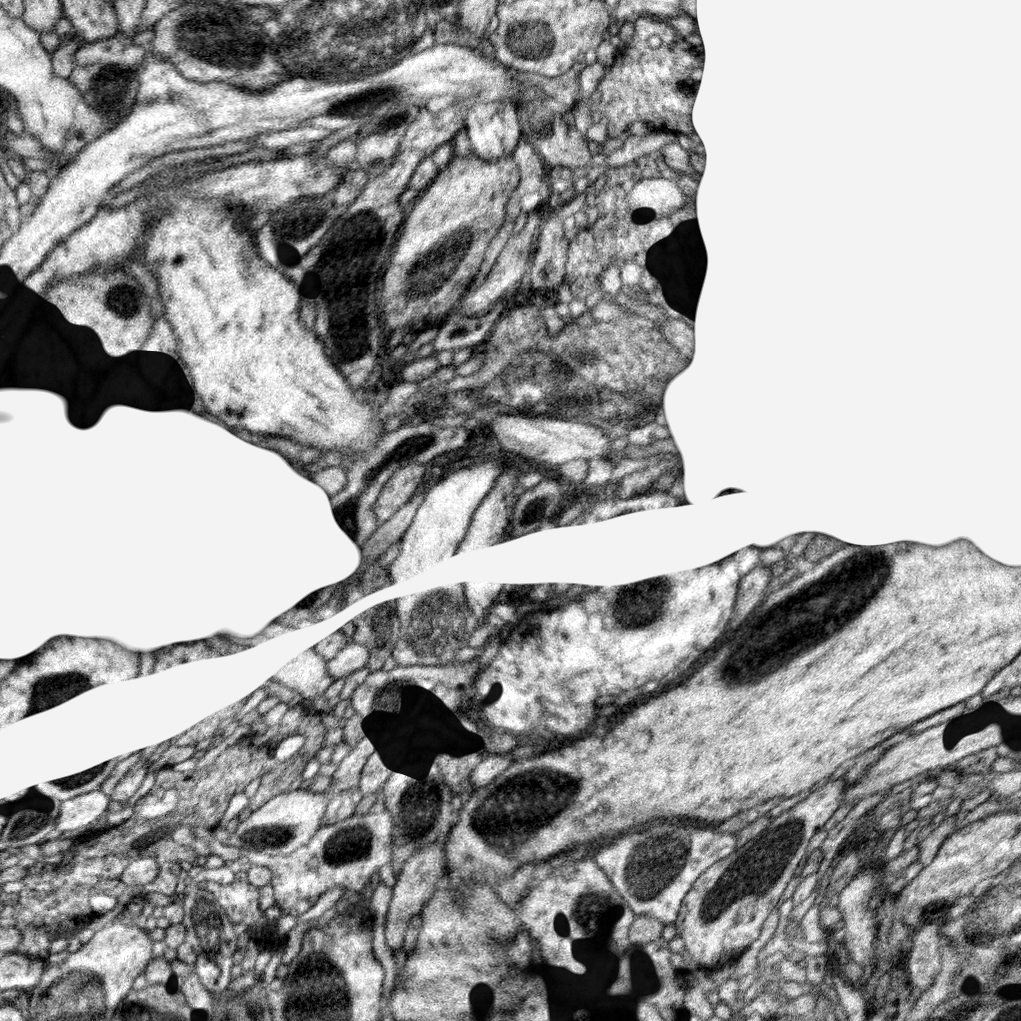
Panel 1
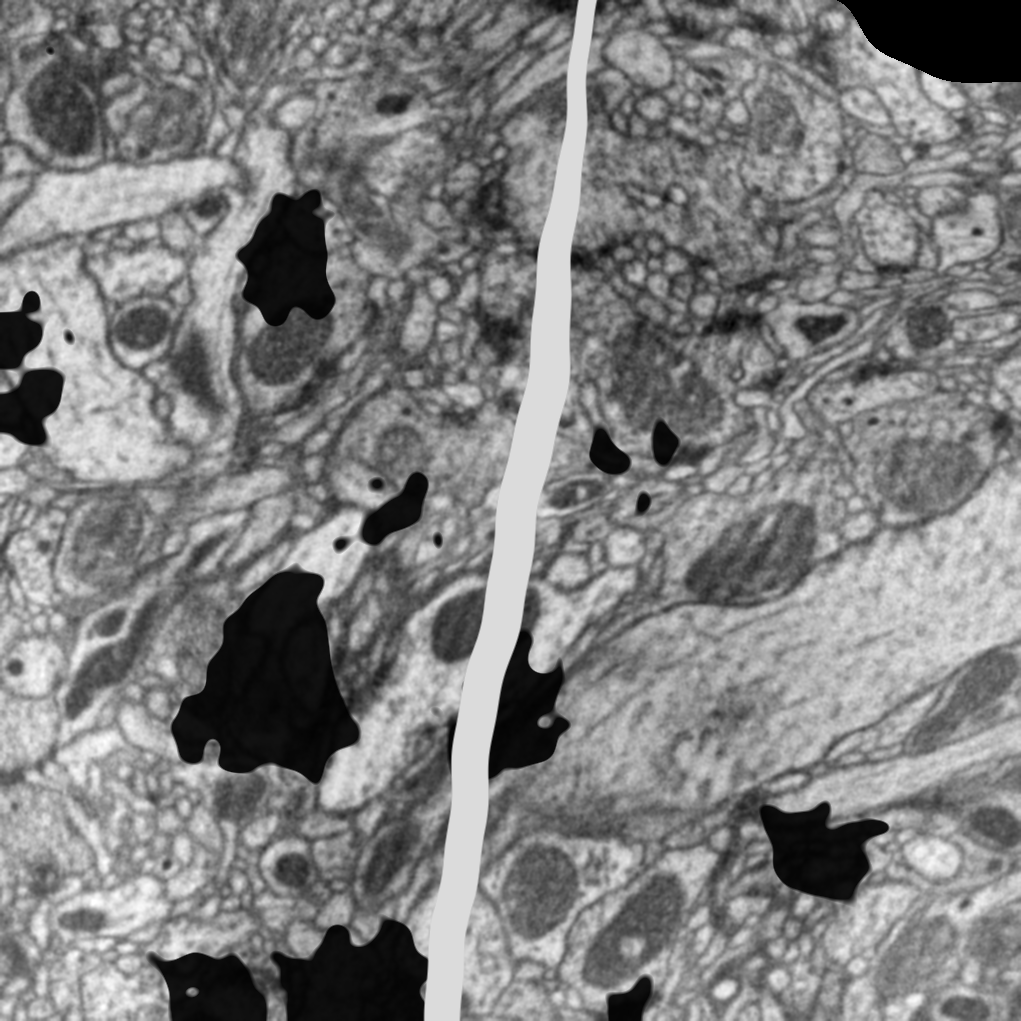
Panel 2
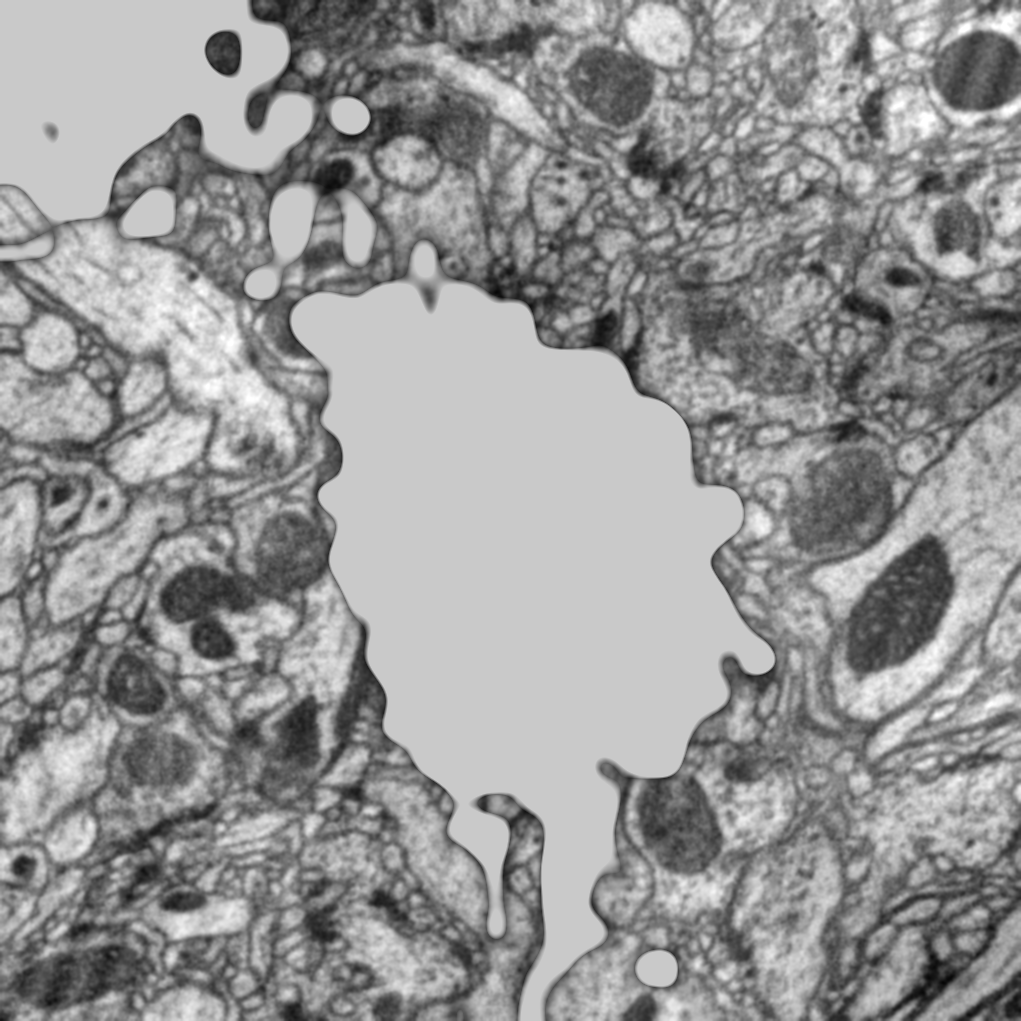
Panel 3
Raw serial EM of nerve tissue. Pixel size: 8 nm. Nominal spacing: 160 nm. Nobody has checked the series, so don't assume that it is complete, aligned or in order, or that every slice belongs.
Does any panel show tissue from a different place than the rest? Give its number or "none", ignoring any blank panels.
none

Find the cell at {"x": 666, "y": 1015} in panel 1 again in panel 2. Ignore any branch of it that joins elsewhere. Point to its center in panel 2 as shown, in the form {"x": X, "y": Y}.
{"x": 531, "y": 1004}

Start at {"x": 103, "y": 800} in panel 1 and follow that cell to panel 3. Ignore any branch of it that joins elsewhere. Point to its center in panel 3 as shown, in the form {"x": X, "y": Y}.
{"x": 74, "y": 836}

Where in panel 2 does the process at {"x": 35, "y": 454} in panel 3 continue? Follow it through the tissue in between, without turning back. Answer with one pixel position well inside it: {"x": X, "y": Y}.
{"x": 13, "y": 482}

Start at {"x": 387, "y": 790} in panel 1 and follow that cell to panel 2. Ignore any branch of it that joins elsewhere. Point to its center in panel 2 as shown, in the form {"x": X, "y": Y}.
{"x": 288, "y": 868}

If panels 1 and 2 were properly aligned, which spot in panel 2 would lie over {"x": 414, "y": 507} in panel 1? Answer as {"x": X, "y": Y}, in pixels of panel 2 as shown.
{"x": 256, "y": 578}

